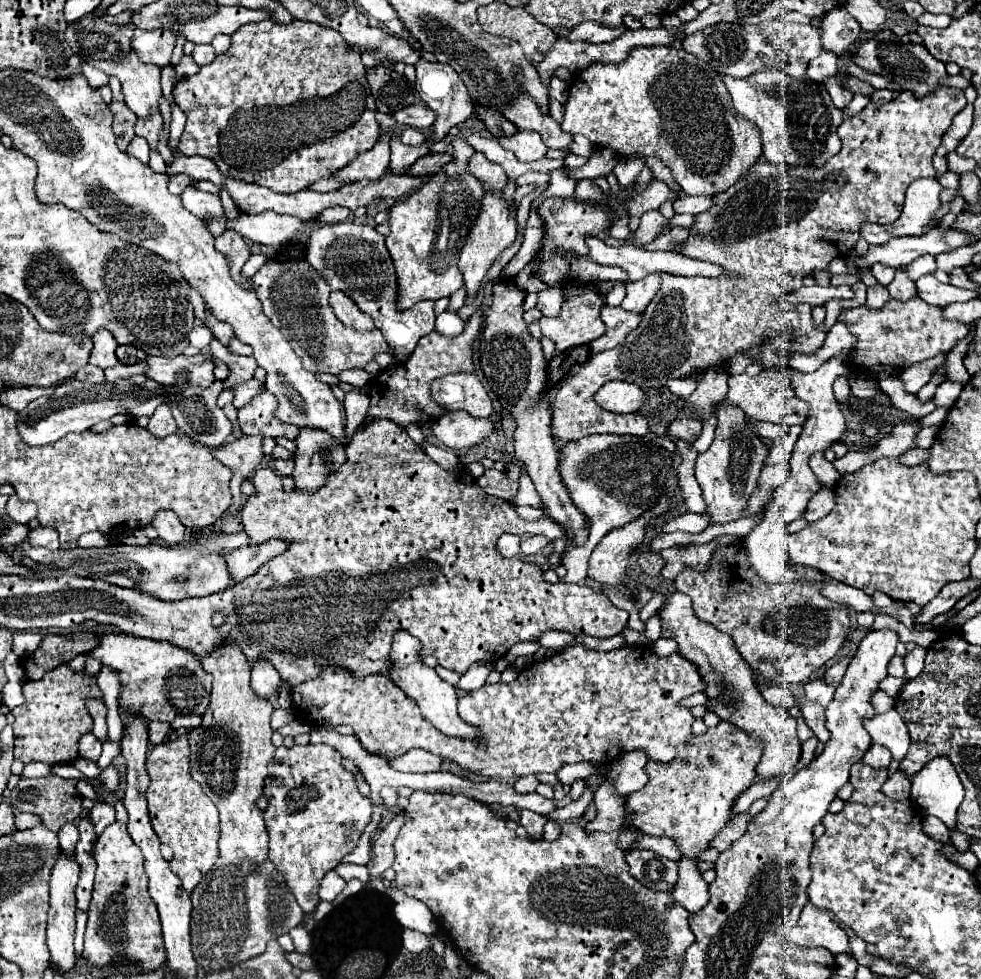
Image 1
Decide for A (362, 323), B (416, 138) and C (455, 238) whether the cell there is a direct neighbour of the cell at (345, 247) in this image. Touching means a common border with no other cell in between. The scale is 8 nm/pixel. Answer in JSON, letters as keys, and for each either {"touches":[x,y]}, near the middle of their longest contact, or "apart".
{"A":{"touches":[356,305]},"B":"apart","C":{"touches":[398,282]}}

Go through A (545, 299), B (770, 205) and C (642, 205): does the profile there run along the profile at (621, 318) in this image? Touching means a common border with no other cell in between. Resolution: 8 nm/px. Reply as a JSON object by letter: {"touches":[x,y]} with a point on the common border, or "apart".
{"A":"apart","B":{"touches":[620,344]},"C":"apart"}

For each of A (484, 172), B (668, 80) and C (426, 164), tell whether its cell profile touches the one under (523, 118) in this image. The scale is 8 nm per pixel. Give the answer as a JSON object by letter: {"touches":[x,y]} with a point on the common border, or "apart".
{"A":"apart","B":{"touches":[565,131]},"C":"apart"}

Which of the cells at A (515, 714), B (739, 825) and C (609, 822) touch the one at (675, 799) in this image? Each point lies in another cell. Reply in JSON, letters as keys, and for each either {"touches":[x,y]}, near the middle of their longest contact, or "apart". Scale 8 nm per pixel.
{"A":{"touches":[675,753]},"B":{"touches":[719,829]},"C":{"touches":[624,803]}}

